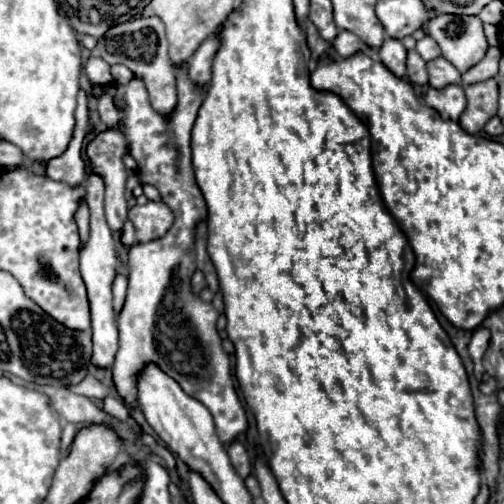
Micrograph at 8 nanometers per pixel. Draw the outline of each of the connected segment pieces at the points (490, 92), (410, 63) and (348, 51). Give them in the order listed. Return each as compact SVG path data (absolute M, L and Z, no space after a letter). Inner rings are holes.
M488 79L476 85L466 85L464 91L468 105L458 123L466 133L478 135L482 133L486 121L498 111L498 83L496 79Z
M408 51L408 61L406 61L406 77L412 83L426 85L428 83L428 71L426 71L426 61L414 51Z
M340 31L340 33L336 35L336 39L332 41L332 45L334 45L334 49L336 49L336 53L338 53L340 57L350 57L352 53L362 51L362 49L366 47L366 45L362 43L362 39L360 39L358 35L350 33L350 31Z

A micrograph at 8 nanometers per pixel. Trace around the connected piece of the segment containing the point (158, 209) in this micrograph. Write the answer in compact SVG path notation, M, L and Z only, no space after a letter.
M148 201L146 205L134 205L128 211L128 219L134 223L136 241L146 243L166 235L166 231L172 227L174 215L166 203Z

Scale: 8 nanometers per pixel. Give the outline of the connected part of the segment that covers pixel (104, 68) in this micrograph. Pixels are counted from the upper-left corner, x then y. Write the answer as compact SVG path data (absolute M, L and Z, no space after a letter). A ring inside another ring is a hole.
M90 57L84 71L92 83L98 83L98 85L110 85L112 83L110 65L100 57Z

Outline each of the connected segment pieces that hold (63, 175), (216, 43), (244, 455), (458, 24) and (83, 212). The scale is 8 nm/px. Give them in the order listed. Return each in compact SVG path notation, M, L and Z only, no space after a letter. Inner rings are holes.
M78 93L76 109L76 127L66 151L58 157L52 157L44 163L46 175L54 181L64 181L68 185L78 185L84 181L84 161L82 161L82 141L88 131L88 99L86 93Z
M216 31L192 55L188 75L196 85L204 85L204 83L210 81L210 77L212 77L212 59L214 59L218 47L220 47L220 39L218 39L218 31Z
M232 441L228 445L228 455L230 455L232 465L236 469L240 469L240 477L248 477L250 471L252 471L252 461L250 461L250 455L248 455L246 447L240 441Z
M436 15L428 21L426 33L440 45L442 57L448 59L460 73L466 73L482 61L488 41L478 17Z
M82 201L82 207L76 211L76 215L74 215L74 221L76 221L76 225L78 225L78 233L80 233L80 249L84 247L84 243L86 243L86 239L88 239L88 207L86 207L86 203Z

